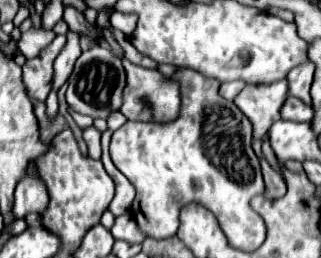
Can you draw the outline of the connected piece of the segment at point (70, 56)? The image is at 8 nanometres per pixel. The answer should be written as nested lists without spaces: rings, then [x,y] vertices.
[[[72,31],[66,37],[68,37],[68,43],[54,61],[54,77],[52,77],[52,89],[54,91],[66,83],[66,79],[70,77],[70,73],[74,69],[76,59],[80,57],[80,43],[78,43],[80,37],[76,37],[76,33],[72,33]]]

